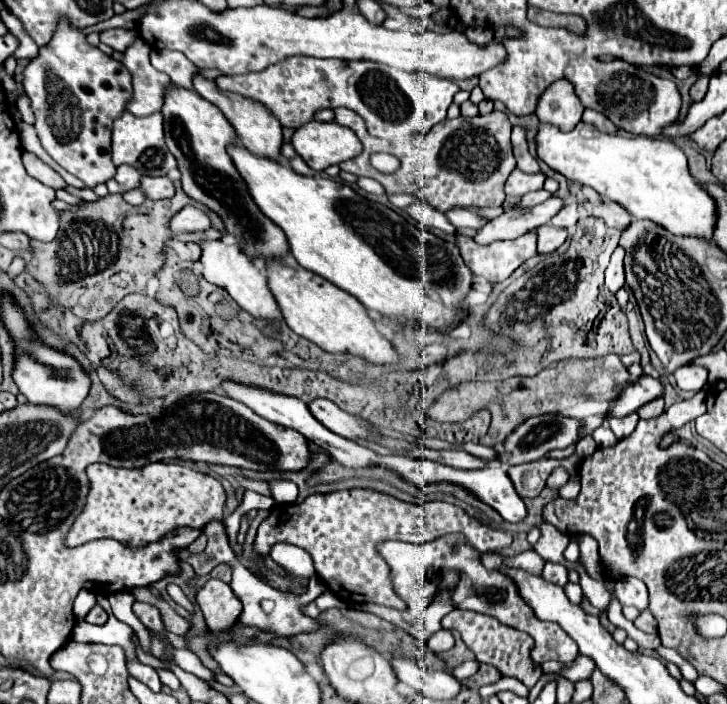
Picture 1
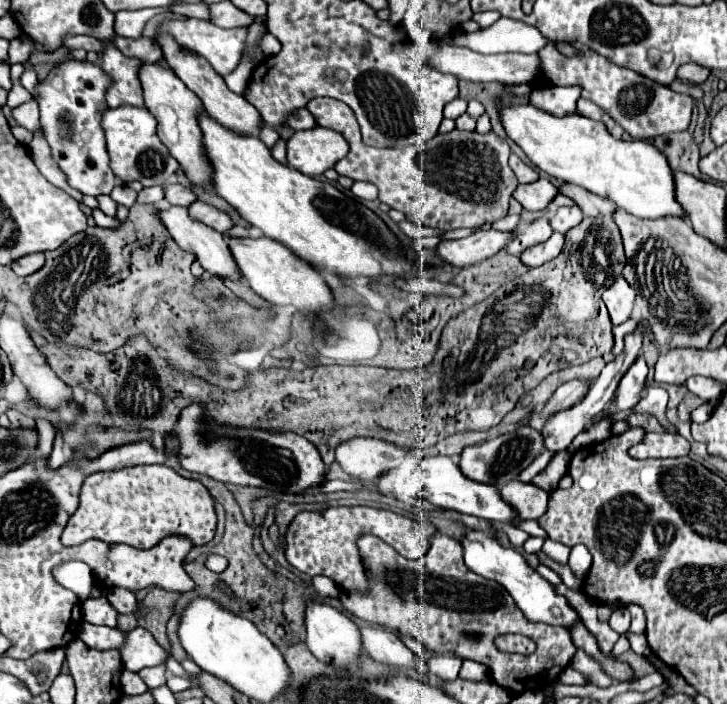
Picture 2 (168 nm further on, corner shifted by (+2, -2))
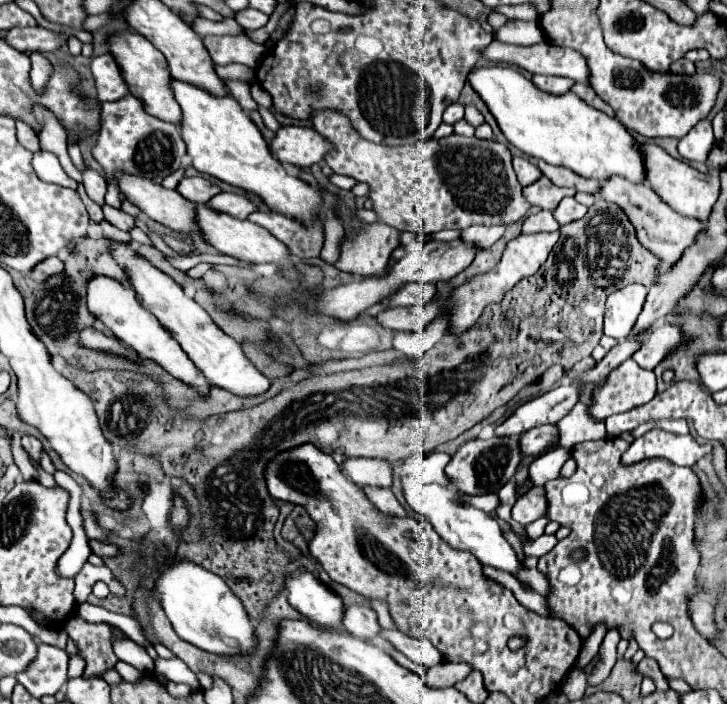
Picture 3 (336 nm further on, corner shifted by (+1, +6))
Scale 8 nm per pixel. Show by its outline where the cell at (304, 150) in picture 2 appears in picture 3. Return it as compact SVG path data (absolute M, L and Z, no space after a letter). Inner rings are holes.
M280 126L268 144L270 152L280 160L300 168L318 164L332 148L314 128L308 126Z

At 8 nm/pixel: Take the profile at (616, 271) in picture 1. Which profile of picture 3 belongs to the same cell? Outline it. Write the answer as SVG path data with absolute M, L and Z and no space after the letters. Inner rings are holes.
M630 284L630 286L610 294L606 300L604 334L612 336L616 340L626 338L632 332L636 318L642 312L646 294L648 294L648 290L642 284Z

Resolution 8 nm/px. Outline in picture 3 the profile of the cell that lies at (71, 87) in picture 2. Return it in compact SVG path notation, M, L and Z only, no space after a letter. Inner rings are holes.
M86 168L84 172L82 172L82 178L84 178L84 188L86 188L86 194L90 196L90 200L94 200L98 206L104 206L104 194L106 194L106 180L98 174L98 172L94 172L94 170L90 170L90 168Z

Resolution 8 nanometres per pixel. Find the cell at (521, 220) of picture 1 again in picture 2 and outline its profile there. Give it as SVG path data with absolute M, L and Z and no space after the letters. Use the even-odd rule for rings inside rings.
M487 226L487 228L477 230L473 236L441 242L437 246L437 252L443 258L443 262L447 262L447 264L469 266L473 262L481 262L481 260L495 256L515 236L517 236L515 232L499 232L491 226Z

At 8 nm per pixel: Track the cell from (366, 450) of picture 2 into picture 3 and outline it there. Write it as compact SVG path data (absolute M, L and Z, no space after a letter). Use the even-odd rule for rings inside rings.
M350 458L344 464L344 472L358 486L370 488L390 488L392 486L392 470L384 460L374 458Z

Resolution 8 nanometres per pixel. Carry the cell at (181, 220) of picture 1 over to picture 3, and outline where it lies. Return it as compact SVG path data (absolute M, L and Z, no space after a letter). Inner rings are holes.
M222 192L218 196L214 196L210 202L208 202L210 208L214 210L220 210L220 212L226 212L234 218L248 218L252 212L256 212L258 208L242 194L230 194L230 192Z

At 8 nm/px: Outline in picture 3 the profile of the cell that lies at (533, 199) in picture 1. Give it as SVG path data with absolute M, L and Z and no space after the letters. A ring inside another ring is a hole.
M470 226L460 232L460 240L474 244L478 250L488 250L502 234L504 226Z

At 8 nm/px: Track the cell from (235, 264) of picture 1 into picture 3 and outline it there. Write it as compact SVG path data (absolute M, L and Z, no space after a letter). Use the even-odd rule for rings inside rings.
M116 172L114 178L116 178L118 188L124 194L124 198L128 202L132 202L134 206L138 206L148 218L152 218L152 220L168 226L174 232L184 232L190 238L202 238L200 232L198 232L198 228L196 228L196 220L194 220L194 204L188 202L188 200L184 200L184 196L180 196L176 190L168 190L168 188L164 188L164 186L148 180L148 178L130 176L126 172Z

